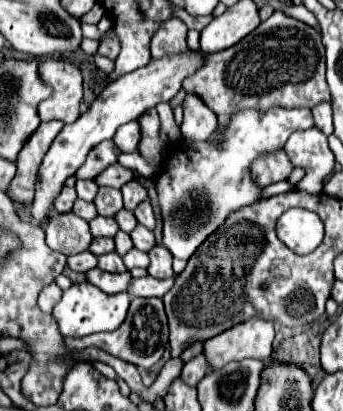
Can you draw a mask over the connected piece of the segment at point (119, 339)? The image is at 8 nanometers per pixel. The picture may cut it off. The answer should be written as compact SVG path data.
M134 298L128 308L128 316L124 320L124 324L120 328L116 328L114 332L92 334L82 340L66 338L66 348L84 350L84 348L96 346L96 348L102 348L108 354L112 354L124 362L130 362L138 368L152 368L162 358L166 344L168 344L168 322L166 322L164 304L160 298Z

